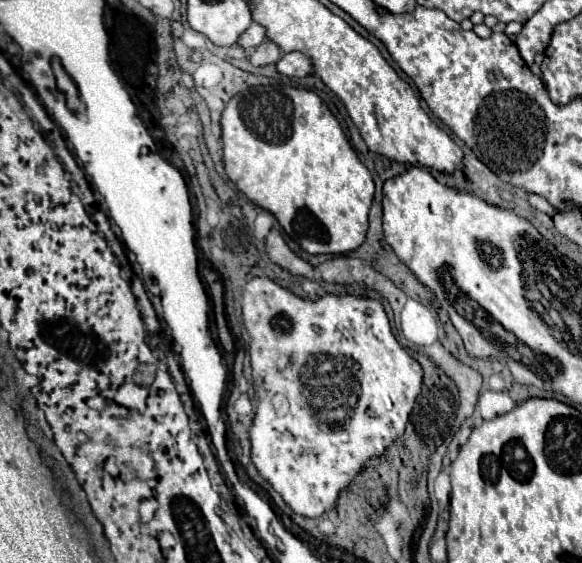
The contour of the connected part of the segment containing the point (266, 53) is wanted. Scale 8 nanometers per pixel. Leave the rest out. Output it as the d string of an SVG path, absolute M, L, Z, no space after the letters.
M266 39L262 45L258 45L250 55L252 65L258 65L258 67L276 63L278 59L280 59L280 47L276 47L276 43L272 43L270 39Z

